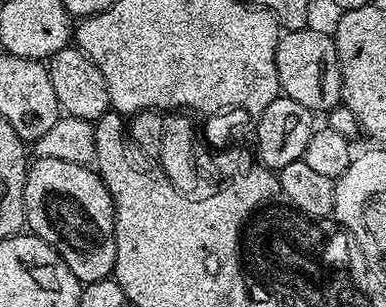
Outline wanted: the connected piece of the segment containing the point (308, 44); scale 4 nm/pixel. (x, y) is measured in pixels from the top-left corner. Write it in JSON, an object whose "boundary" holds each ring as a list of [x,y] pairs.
{"boundary":[[[307,29],[304,31],[288,31],[279,38],[278,52],[274,58],[278,70],[278,86],[285,98],[304,105],[311,113],[329,113],[334,107],[343,102],[342,70],[338,64],[338,50],[334,48],[333,38],[329,34],[321,35],[318,31]]]}

